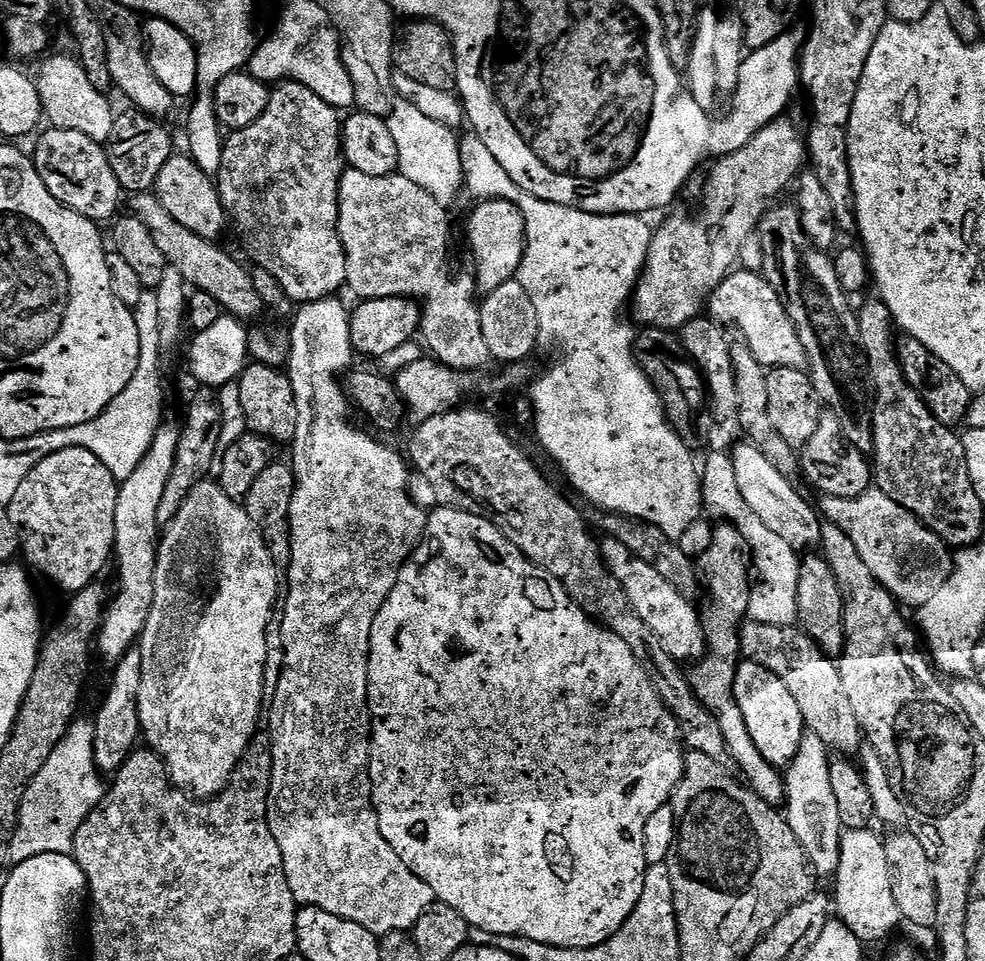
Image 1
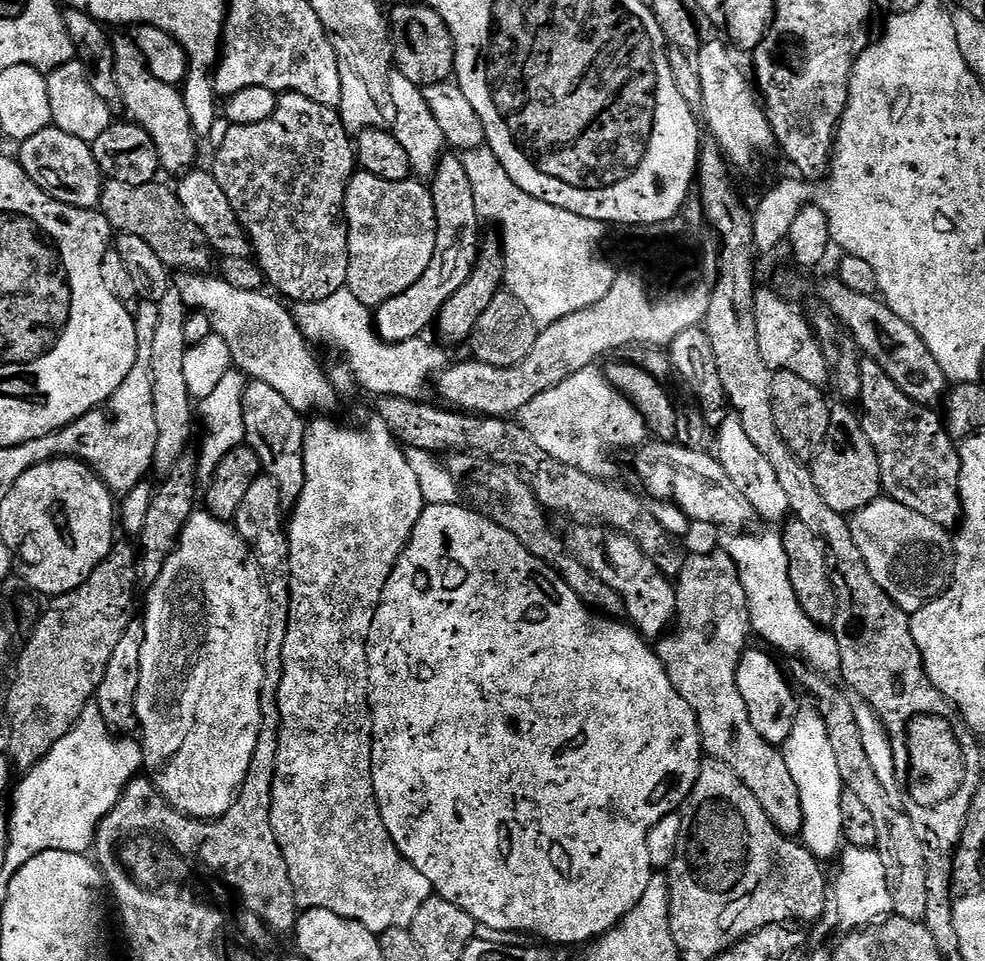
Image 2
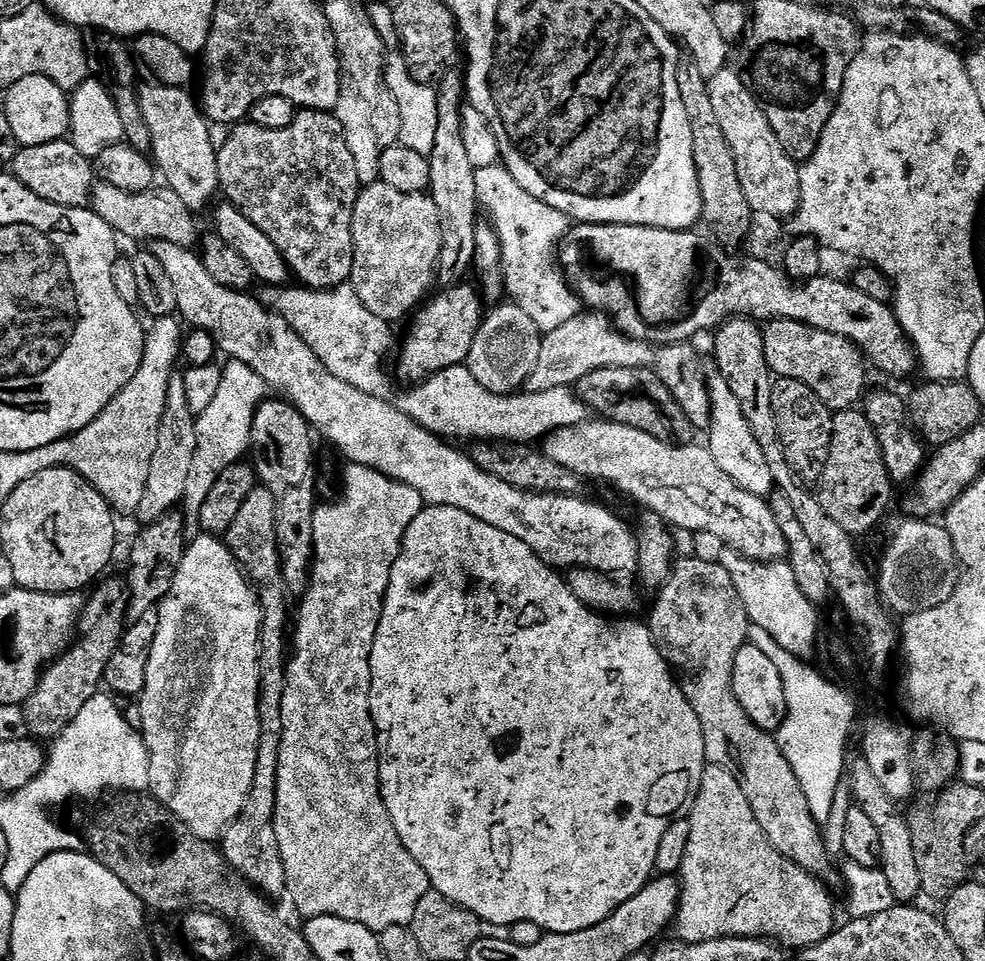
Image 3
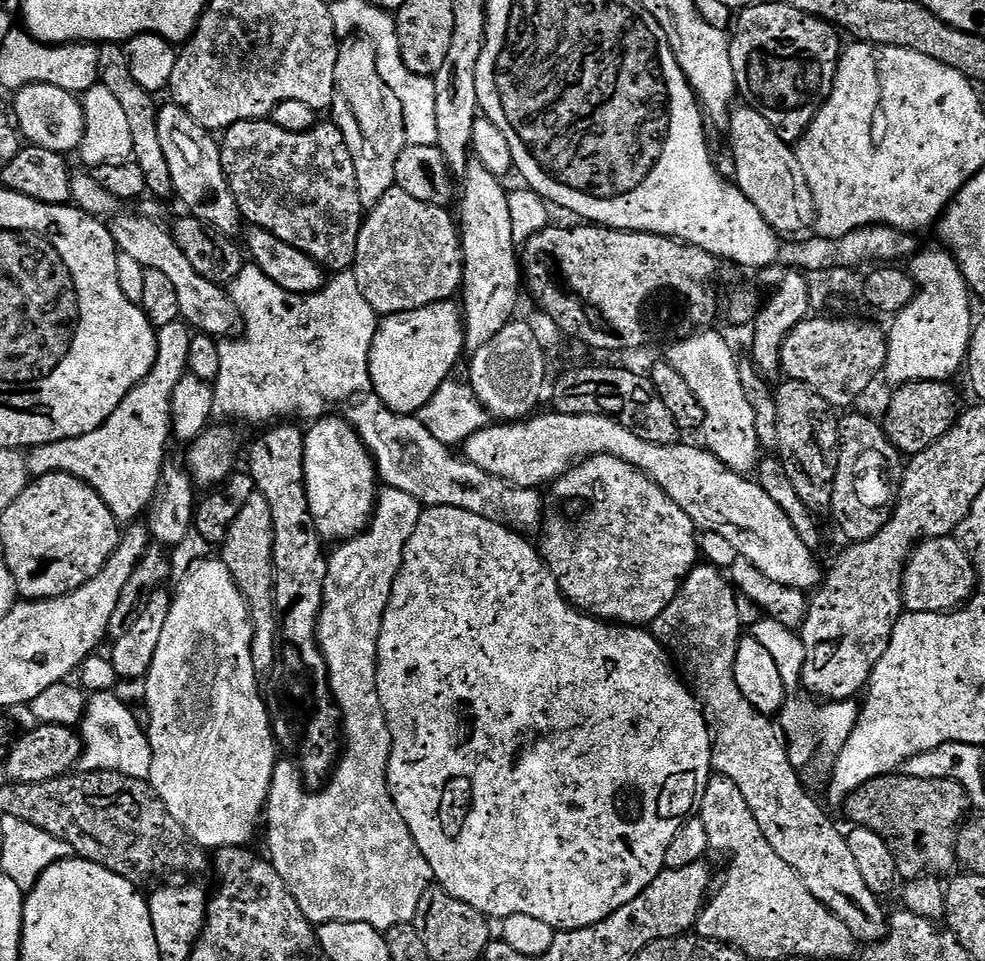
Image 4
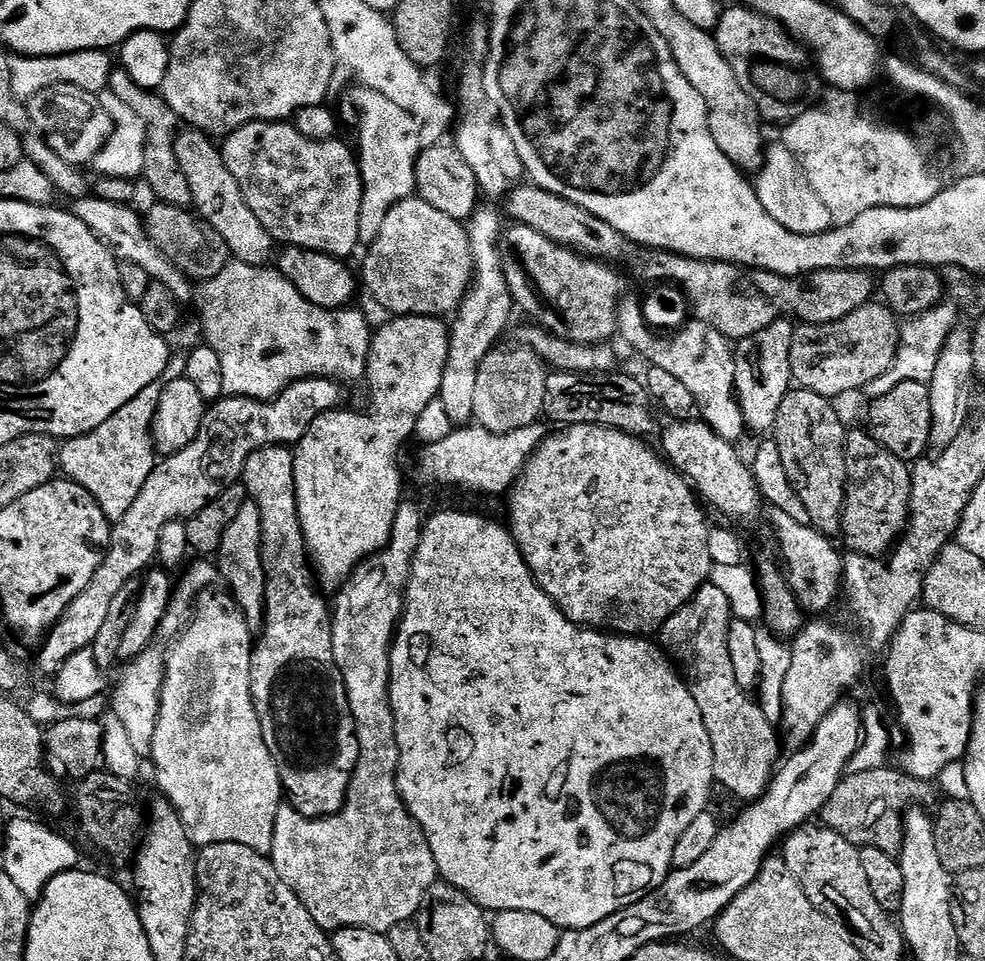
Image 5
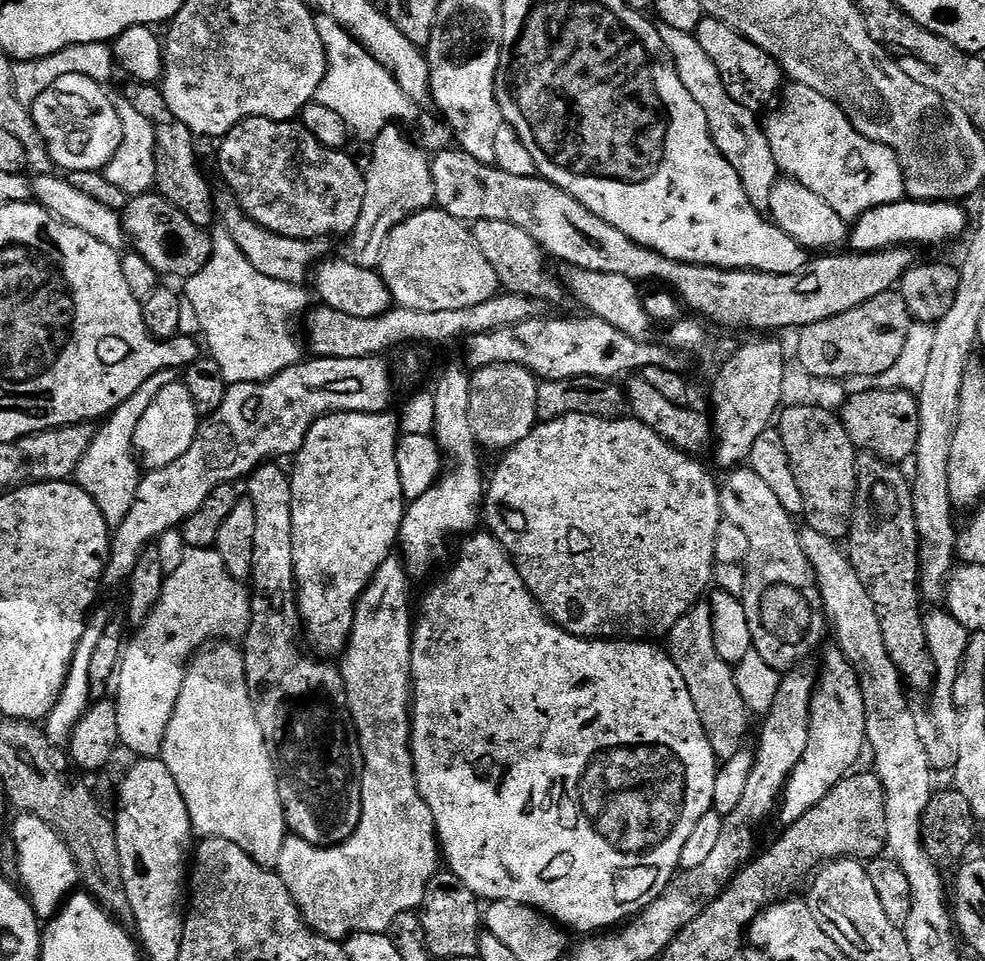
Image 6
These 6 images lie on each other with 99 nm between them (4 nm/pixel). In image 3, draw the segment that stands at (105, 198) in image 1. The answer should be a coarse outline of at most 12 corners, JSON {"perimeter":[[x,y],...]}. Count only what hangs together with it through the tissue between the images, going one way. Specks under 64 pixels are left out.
{"perimeter":[[65,138],[21,147],[11,175],[46,202],[89,207],[94,164]]}

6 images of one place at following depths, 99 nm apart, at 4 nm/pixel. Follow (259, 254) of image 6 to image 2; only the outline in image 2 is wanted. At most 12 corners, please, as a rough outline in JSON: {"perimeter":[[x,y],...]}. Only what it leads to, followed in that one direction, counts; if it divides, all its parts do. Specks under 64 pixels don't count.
{"perimeter":[[131,35],[112,36],[124,109],[184,174],[198,137],[183,91],[158,82]]}

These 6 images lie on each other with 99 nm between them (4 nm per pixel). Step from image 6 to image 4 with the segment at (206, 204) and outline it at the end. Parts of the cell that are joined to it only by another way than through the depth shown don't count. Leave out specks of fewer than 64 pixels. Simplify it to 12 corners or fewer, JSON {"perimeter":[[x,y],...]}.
{"perimeter":[[119,43],[99,45],[99,83],[130,122],[132,155],[153,197],[171,197],[158,104]]}

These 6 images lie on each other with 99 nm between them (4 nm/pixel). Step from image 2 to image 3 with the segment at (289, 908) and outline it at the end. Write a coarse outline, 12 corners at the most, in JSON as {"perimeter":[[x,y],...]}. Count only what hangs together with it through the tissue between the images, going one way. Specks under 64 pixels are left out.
{"perimeter":[[282,716],[260,718],[254,786],[222,855],[269,898],[288,891],[274,834]]}

